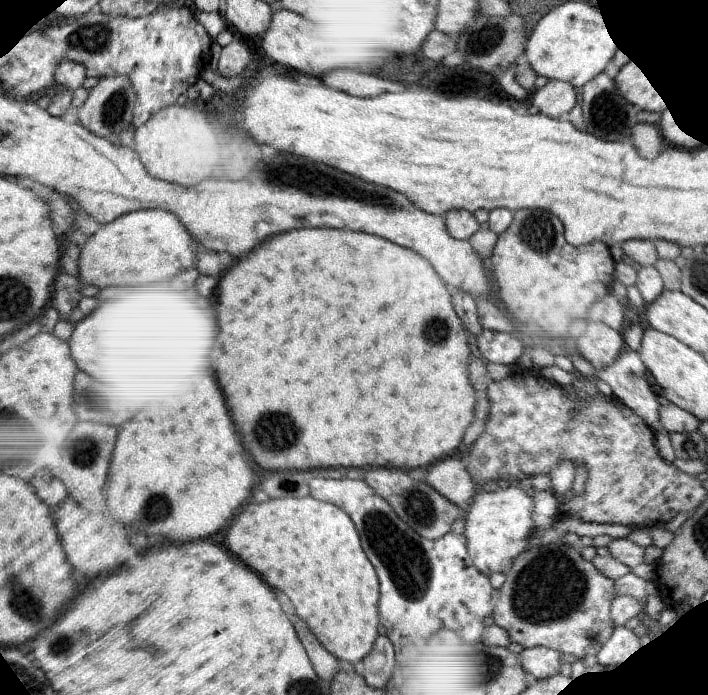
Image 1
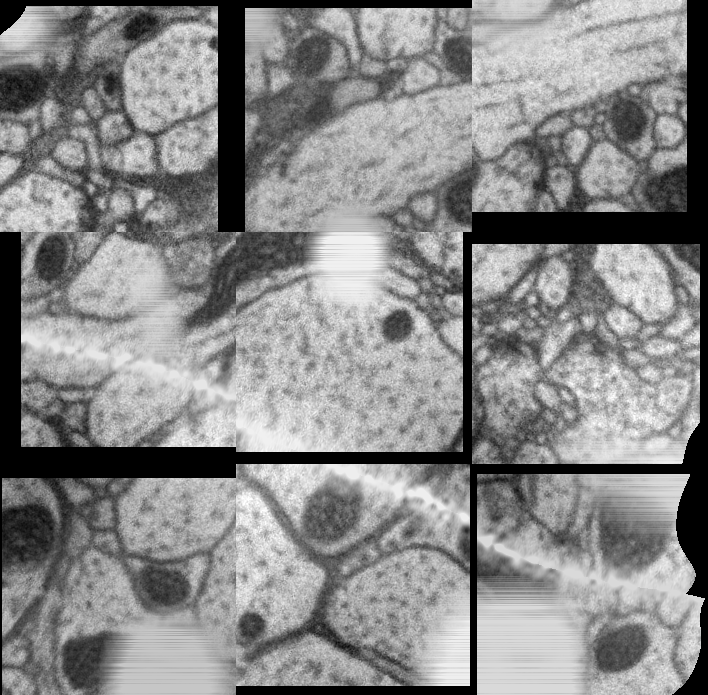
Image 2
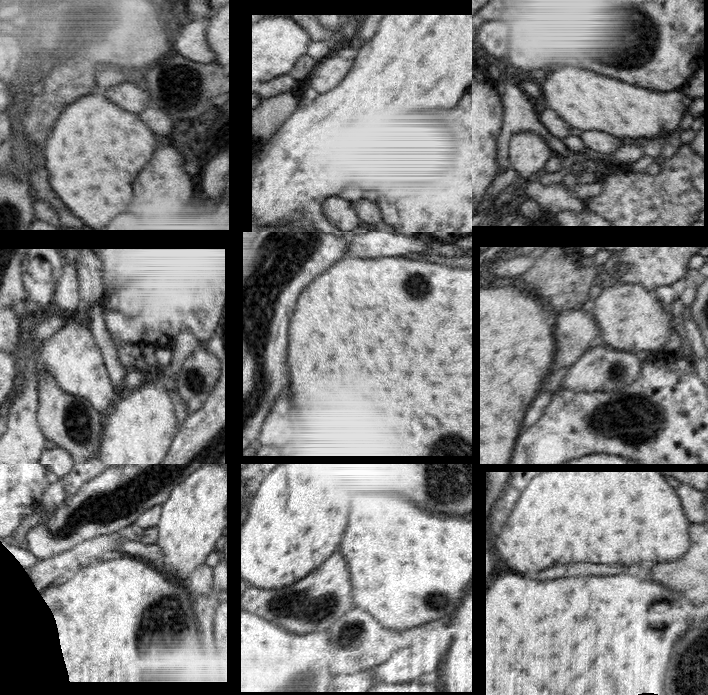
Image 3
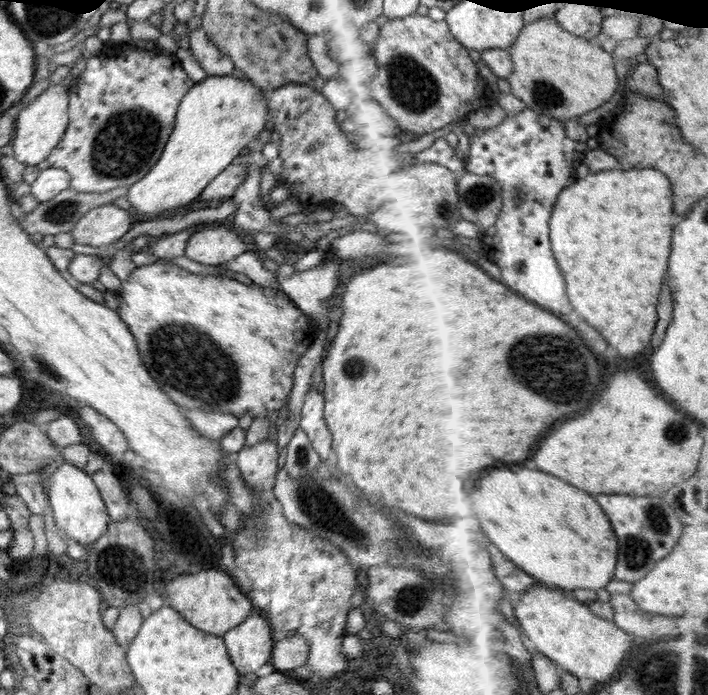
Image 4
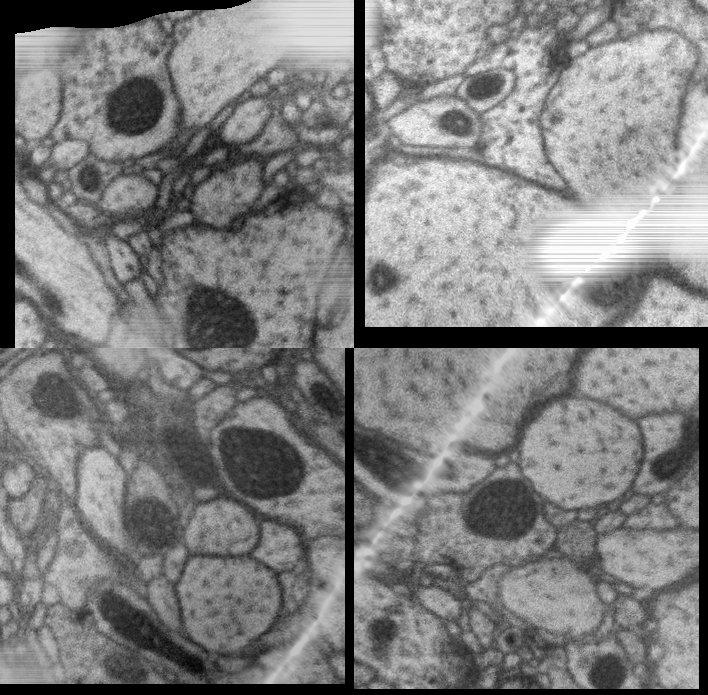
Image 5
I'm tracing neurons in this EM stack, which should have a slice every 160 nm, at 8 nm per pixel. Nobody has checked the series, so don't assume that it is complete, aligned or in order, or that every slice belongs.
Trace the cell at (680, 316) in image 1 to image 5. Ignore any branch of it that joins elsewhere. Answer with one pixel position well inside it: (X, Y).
(130, 196)

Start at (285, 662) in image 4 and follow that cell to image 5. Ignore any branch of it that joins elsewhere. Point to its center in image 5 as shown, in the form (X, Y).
(330, 558)

